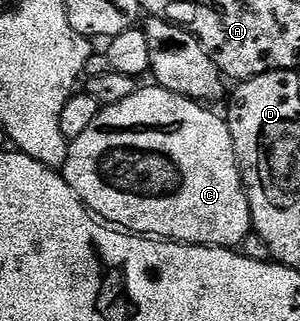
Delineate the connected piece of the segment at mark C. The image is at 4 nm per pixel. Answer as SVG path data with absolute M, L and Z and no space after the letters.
M149 84L148 87L138 88L134 96L122 100L122 104L104 106L98 116L98 124L93 124L87 130L82 130L71 139L68 147L68 159L62 167L62 173L70 184L70 188L85 206L97 218L113 227L119 228L130 234L151 236L157 240L182 242L185 246L223 246L225 248L243 247L249 234L253 233L252 206L248 203L248 191L244 184L244 176L240 164L240 156L236 153L236 141L232 138L232 127L223 122L216 114L211 114L207 105L193 102L191 98L183 98L174 92L164 90L162 87Z

